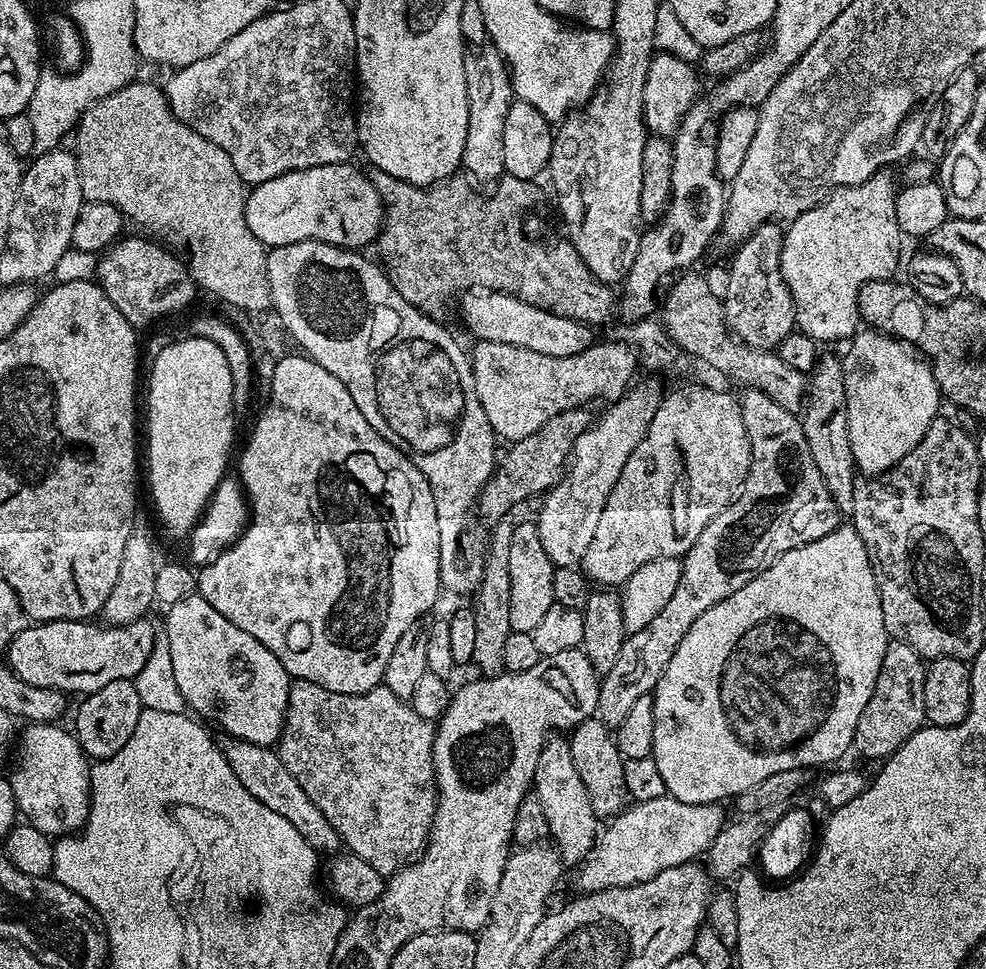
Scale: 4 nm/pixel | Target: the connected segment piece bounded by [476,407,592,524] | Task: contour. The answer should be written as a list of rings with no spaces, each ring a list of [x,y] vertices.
[[[587,407],[571,408],[548,419],[542,427],[527,435],[526,438],[515,441],[515,448],[522,450],[514,458],[501,457],[497,468],[490,479],[480,489],[477,500],[477,511],[484,513],[486,519],[492,524],[503,519],[502,514],[510,511],[516,504],[526,501],[534,496],[539,497],[548,491],[562,477],[572,444],[592,423],[592,414]]]

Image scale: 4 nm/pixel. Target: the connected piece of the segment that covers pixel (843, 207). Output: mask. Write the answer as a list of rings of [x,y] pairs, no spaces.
[[[881,170],[861,184],[851,184],[845,188],[834,188],[822,203],[815,204],[813,208],[806,210],[801,215],[804,220],[800,219],[800,224],[792,221],[796,228],[816,228],[816,260],[812,260],[812,264],[808,264],[808,276],[792,276],[792,286],[790,287],[796,288],[796,294],[792,297],[792,304],[796,307],[796,328],[807,334],[812,340],[823,342],[823,340],[845,339],[844,341],[847,341],[855,336],[862,324],[859,312],[859,291],[862,290],[862,286],[871,280],[891,280],[897,275],[895,272],[896,267],[900,264],[900,240],[902,241],[902,233],[898,226],[898,214],[894,214],[898,184],[895,184],[886,173],[887,171]]]

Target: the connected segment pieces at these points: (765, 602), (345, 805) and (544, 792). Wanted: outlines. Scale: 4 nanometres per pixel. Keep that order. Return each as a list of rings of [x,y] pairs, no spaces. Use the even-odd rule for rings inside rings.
[[[838,526],[826,534],[826,538],[818,538],[818,542],[810,542],[782,554],[782,558],[775,560],[765,572],[746,582],[742,590],[730,594],[730,598],[718,602],[718,606],[710,606],[710,610],[706,610],[706,614],[702,614],[702,618],[690,626],[686,638],[678,642],[678,650],[674,650],[674,658],[670,658],[670,666],[666,666],[662,678],[658,678],[656,690],[651,693],[654,706],[654,746],[651,757],[662,773],[665,793],[678,798],[678,802],[691,804],[731,801],[746,790],[758,786],[758,782],[770,778],[770,774],[795,768],[816,770],[819,764],[834,763],[847,748],[853,747],[858,718],[862,718],[862,710],[866,710],[866,702],[870,702],[870,694],[874,694],[874,682],[878,682],[878,670],[882,670],[882,658],[889,642],[886,622],[882,622],[882,602],[874,570],[870,566],[866,546],[862,546],[862,538],[858,538],[855,528]]]
[[[296,680],[290,690],[284,729],[278,741],[278,751],[286,770],[290,770],[290,774],[294,774],[298,786],[302,786],[302,790],[306,790],[310,802],[314,802],[314,806],[318,806],[318,810],[322,810],[322,814],[326,814],[326,822],[330,822],[330,826],[334,826],[334,830],[340,835],[343,847],[363,862],[368,862],[374,870],[387,878],[393,872],[404,867],[405,864],[415,860],[424,851],[424,845],[428,843],[428,834],[432,831],[432,819],[436,813],[438,799],[436,771],[432,761],[435,737],[436,730],[433,721],[418,718],[411,703],[398,698],[394,694],[394,690],[381,686],[366,694],[334,694],[334,690],[326,690],[326,686],[318,686],[314,682],[306,682],[305,680]]]
[[[553,735],[544,743],[544,749],[538,758],[538,770],[532,782],[534,797],[541,804],[548,823],[547,835],[563,863],[568,866],[582,865],[598,843],[598,817],[594,806],[590,806],[590,794],[586,794],[582,778],[578,778],[568,740],[563,735]]]

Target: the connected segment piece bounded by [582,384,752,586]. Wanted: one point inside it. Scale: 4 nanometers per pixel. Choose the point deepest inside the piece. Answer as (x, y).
(690, 465)

